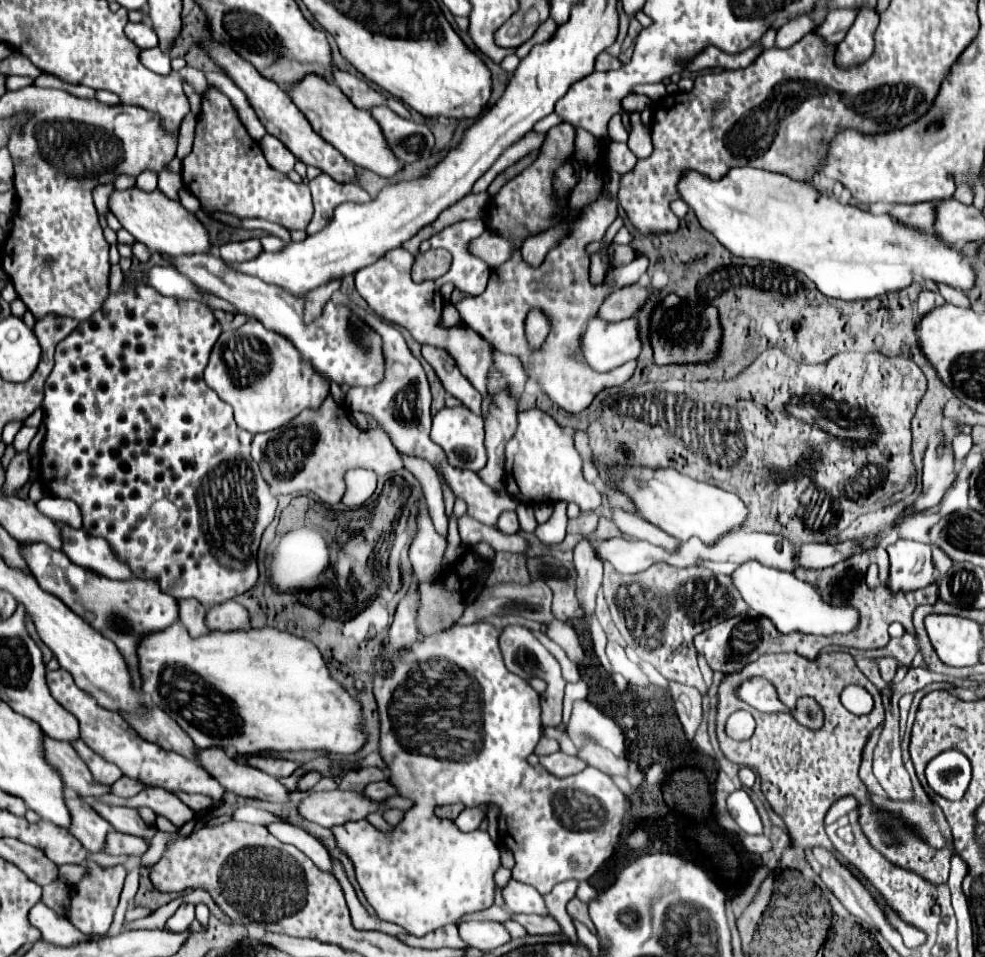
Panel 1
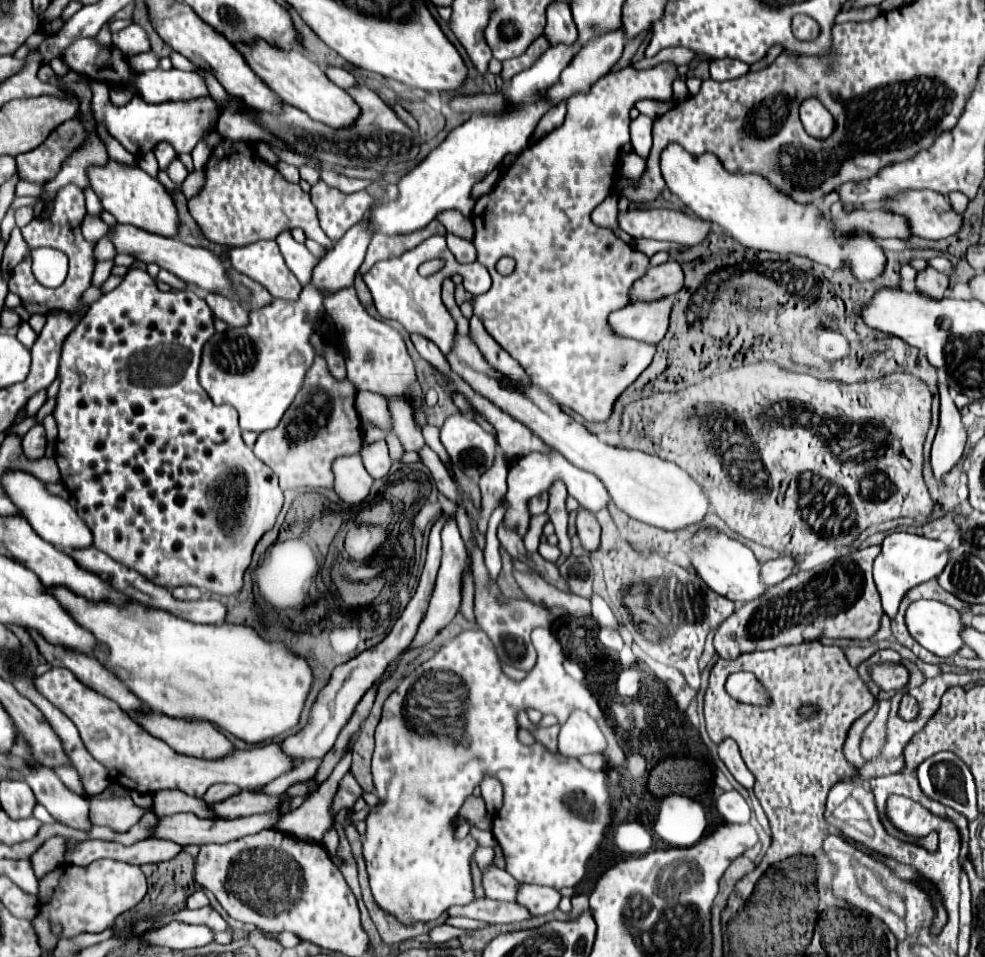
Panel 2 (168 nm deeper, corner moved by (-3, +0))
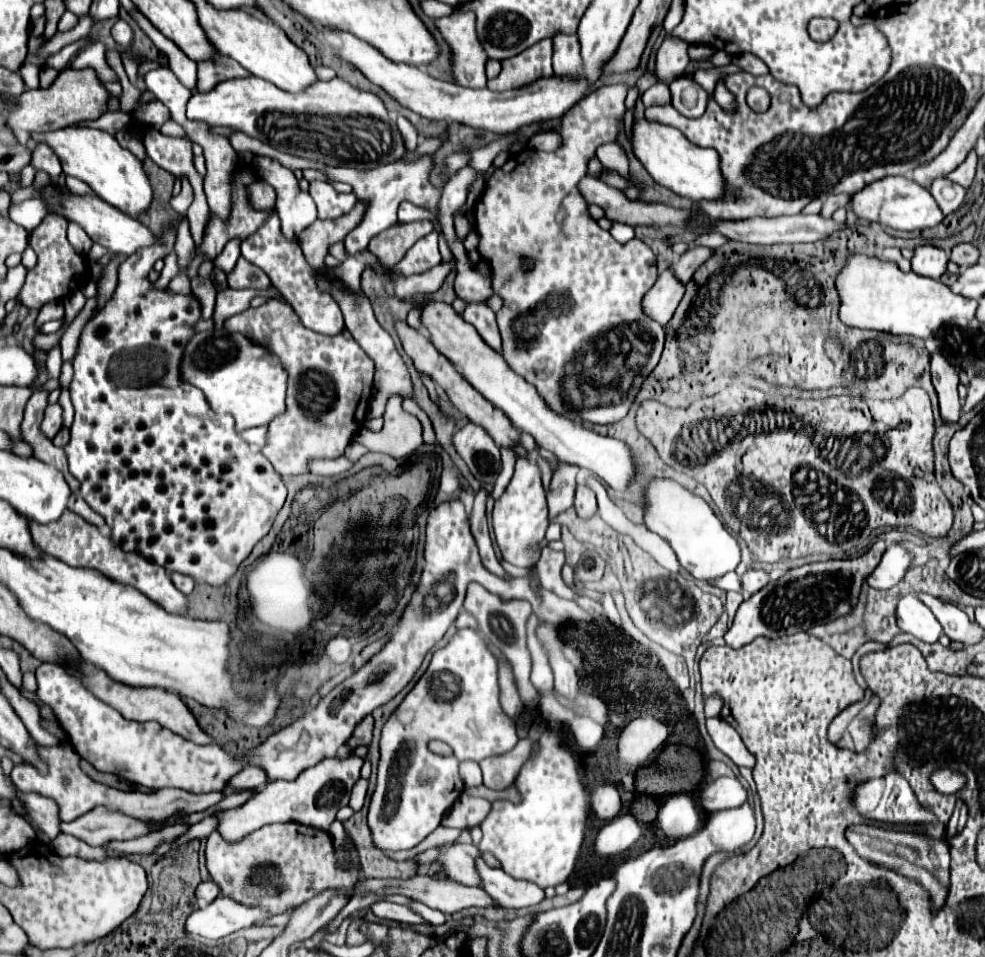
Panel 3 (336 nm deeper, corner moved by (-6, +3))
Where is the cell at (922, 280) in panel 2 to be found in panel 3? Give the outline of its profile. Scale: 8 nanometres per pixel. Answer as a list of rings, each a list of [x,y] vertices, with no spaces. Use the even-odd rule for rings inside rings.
[[[931,244],[925,246],[917,246],[913,250],[913,258],[911,258],[911,270],[921,274],[921,276],[929,276],[929,278],[939,278],[945,270],[947,270],[947,254]]]

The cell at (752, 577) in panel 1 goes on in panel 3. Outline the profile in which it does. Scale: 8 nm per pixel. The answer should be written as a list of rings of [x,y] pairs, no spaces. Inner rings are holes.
[[[653,478],[643,490],[643,520],[651,532],[663,536],[675,550],[681,566],[695,578],[707,580],[737,568],[741,560],[737,540],[723,528],[709,504],[671,478]]]

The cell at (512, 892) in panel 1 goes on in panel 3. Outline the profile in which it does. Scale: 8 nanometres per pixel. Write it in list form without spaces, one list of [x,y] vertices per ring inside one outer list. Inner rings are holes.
[[[443,844],[439,846],[439,856],[435,862],[443,868],[445,876],[457,884],[465,886],[477,886],[479,876],[475,870],[475,858],[479,856],[479,850],[473,844]]]

